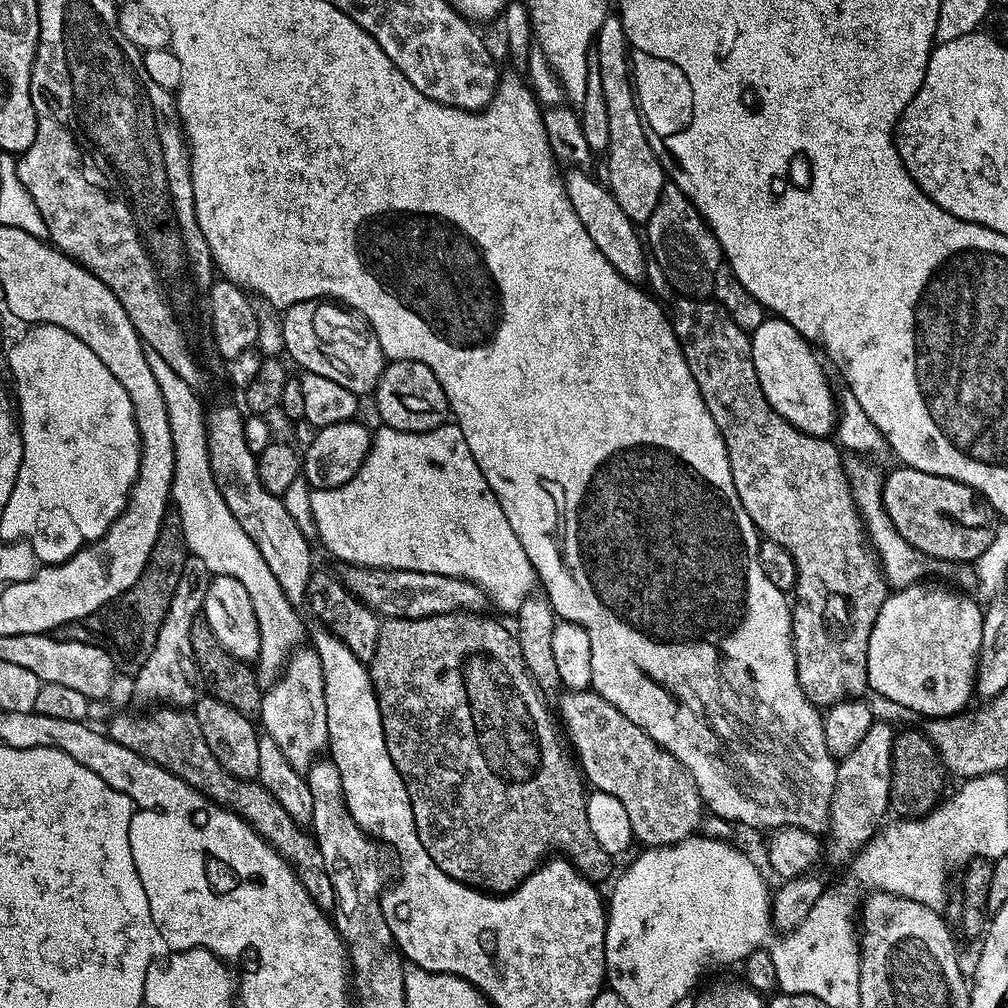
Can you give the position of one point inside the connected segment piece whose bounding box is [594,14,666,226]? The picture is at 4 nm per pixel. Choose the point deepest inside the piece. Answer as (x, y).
(636, 179)

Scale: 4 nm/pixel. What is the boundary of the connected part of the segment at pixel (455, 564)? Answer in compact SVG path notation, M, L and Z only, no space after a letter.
M449 422L444 427L433 432L422 434L410 434L399 432L393 428L381 427L372 437L372 449L358 474L346 486L329 492L313 491L312 495L312 520L316 523L316 532L324 543L324 548L332 556L341 560L341 565L355 566L358 568L385 568L387 572L421 572L422 574L442 574L450 578L468 580L471 584L477 584L488 594L489 601L496 604L504 612L519 613L520 607L528 601L538 588L536 568L530 562L526 550L522 550L522 542L518 542L518 534L510 522L506 522L506 510L498 502L494 490L490 490L490 482L482 474L478 462L474 462L474 454L470 454L470 446L466 442L466 434L457 428L455 423Z

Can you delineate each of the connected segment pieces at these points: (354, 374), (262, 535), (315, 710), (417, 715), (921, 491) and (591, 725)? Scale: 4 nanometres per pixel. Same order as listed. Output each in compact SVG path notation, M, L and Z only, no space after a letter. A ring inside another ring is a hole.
M308 300L287 309L283 316L284 346L303 373L321 375L361 398L375 393L388 359L361 314L332 302Z
M224 404L207 413L210 469L230 513L242 524L254 545L258 546L282 590L288 593L294 605L300 606L303 600L305 603L308 584L314 575L312 548L308 545L299 522L284 505L285 501L270 494L262 486L262 480L258 478L258 458L252 453L250 446L246 446L246 416L241 412Z
M302 651L291 657L286 670L288 678L282 684L269 687L265 693L260 724L262 728L264 726L265 735L281 747L290 764L305 773L319 757L317 755L329 745L329 716L321 658L313 651Z
M457 614L457 615L454 615L454 616L435 616L435 617L434 617L434 618L425 618L425 619L424 619L424 620L384 620L384 621L383 621L383 624L382 624L382 627L381 627L381 630L380 630L380 637L379 637L379 638L378 638L378 654L374 654L374 658L373 658L373 659L372 659L372 662L371 662L371 665L370 665L370 675L371 675L371 677L372 677L372 685L373 685L373 686L374 686L374 690L375 690L375 691L376 691L376 696L377 696L377 698L378 698L378 702L379 702L379 703L380 703L380 710L381 710L381 714L382 714L382 726L383 726L383 727L384 727L384 728L385 728L385 734L386 734L386 746L387 746L387 747L388 747L388 749L389 749L389 750L390 750L390 758L391 758L391 759L392 759L392 761L393 761L393 762L394 762L394 766L395 766L395 767L396 767L396 769L397 769L397 770L398 770L398 774L399 774L399 775L400 775L400 777L401 777L401 778L402 778L402 782L403 782L403 783L404 783L404 785L405 785L405 786L406 786L406 790L407 790L407 791L408 791L408 793L409 793L409 794L410 794L410 802L411 802L411 803L412 803L412 811L411 811L411 813L410 813L410 815L411 815L411 817L412 817L412 823L413 823L413 824L415 824L415 825L416 825L416 833L418 833L418 835L420 835L420 841L421 841L421 842L422 842L422 846L426 846L426 850L427 850L427 851L428 851L428 853L429 853L429 854L430 854L430 858L434 858L434 862L435 862L435 863L436 863L436 865L437 865L437 866L439 866L439 867L440 867L440 869L441 869L441 870L442 870L442 871L444 871L444 873L446 873L446 875L448 875L448 876L449 876L449 877L450 877L450 878L451 878L451 879L452 879L452 880L457 880L457 882L459 882L459 884L465 884L465 883L466 883L466 882L467 882L467 880L482 880L482 882L484 882L484 885L483 885L483 886L481 886L481 887L480 887L480 889L479 889L479 891L481 891L481 892L483 892L483 893L485 893L485 894L491 894L491 895L494 895L494 896L508 896L508 895L509 895L509 894L511 894L511 892L517 892L517 890L519 890L519 889L520 889L520 888L521 888L521 886L523 886L523 885L524 885L524 883L525 883L525 881L527 881L527 880L528 880L528 879L529 879L529 877L531 877L531 876L532 876L532 873L533 873L533 872L535 872L535 871L537 871L537 869L539 869L539 867L540 867L540 865L541 865L541 864L543 864L543 863L545 863L545 860L546 860L546 858L548 858L548 857L551 857L551 856L552 856L552 855L553 855L553 854L563 854L563 855L564 855L564 856L565 856L565 857L567 857L567 859L568 859L568 860L570 860L570 859L571 859L571 858L573 858L573 856L576 856L576 818L577 818L577 816L578 816L578 815L577 815L577 812L576 812L576 803L577 803L577 801L578 801L578 799L580 799L580 798L581 798L581 797L582 797L582 791L580 791L580 780L581 780L581 782L582 782L582 774L581 774L581 771L580 771L580 770L579 770L579 769L578 769L578 764L577 764L577 761L576 761L576 760L575 760L575 759L574 759L574 756L573 756L573 753L572 753L572 752L571 752L571 751L569 751L569 749L568 749L568 748L567 748L567 747L566 747L566 744L565 744L565 748L566 748L566 749L564 749L564 744L563 744L563 742L562 742L562 741L560 741L560 734L561 734L561 738L562 738L562 732L561 732L561 729L560 729L560 732L559 732L559 730L558 730L558 729L556 729L556 724L555 724L555 722L554 722L554 721L552 721L552 716L551 716L551 714L550 714L550 713L548 713L548 708L547 708L547 706L546 706L546 705L544 705L544 700L545 700L545 697L544 697L544 696L543 696L543 695L542 695L542 693L541 693L541 691L540 691L540 689L539 689L539 688L537 688L537 687L536 687L536 684L535 684L535 683L534 683L534 681L532 681L532 675L531 675L531 674L529 674L529 672L528 672L528 667L527 667L527 666L526 666L526 658L525 658L525 657L524 657L524 655L523 655L523 654L522 654L522 646L521 646L521 645L520 645L520 641L519 641L519 639L517 639L517 637L516 637L516 636L515 636L515 635L514 635L514 632L513 632L513 629L512 629L512 632L511 632L511 630L510 630L510 629L508 629L508 628L503 628L503 626L502 626L502 625L500 625L500 624L499 624L499 622L498 622L498 621L496 621L496 620L487 620L487 619L488 619L488 618L489 618L489 617L488 617L488 616L487 616L487 615L484 615L484 614Z
M901 467L892 476L889 475L885 479L883 502L888 517L894 522L895 529L902 534L903 540L933 560L941 560L949 565L973 565L984 556L994 542L995 531L992 526L991 528L988 526L976 528L980 516L980 504L982 508L979 495L972 488L954 482L953 479L938 478L937 475L923 474L913 468Z
M581 690L579 692L568 692L567 695L565 695L565 697L566 697L565 700L562 701L560 704L560 710L562 712L564 722L568 726L568 732L566 728L566 734L567 734L567 737L569 734L569 736L572 738L573 745L571 744L571 747L574 749L575 755L577 756L579 767L582 769L583 775L587 778L587 781L589 778L589 780L592 782L593 785L591 787L595 789L595 791L601 792L602 794L610 794L610 798L618 798L618 802L622 802L622 807L626 809L626 814L630 814L630 822L632 823L632 834L633 834L635 843L637 845L644 844L640 846L643 846L645 849L648 849L648 850L653 850L653 849L661 849L661 848L674 848L676 847L676 845L683 843L684 840L693 839L693 837L695 837L697 833L699 833L696 831L699 830L700 823L702 823L704 820L704 812L706 816L706 805L705 805L704 799L700 797L700 788L698 787L698 785L696 785L696 779L692 777L692 773L686 771L686 769L682 766L682 762L678 762L678 758L674 758L674 754L670 754L662 746L658 746L658 742L654 742L654 738L650 738L650 734L646 734L646 730L642 730L638 726L634 726L634 722L630 722L630 718L626 718L626 714L622 714L622 710L618 710L610 702L606 702L606 698L602 698L598 693L596 693L596 691Z

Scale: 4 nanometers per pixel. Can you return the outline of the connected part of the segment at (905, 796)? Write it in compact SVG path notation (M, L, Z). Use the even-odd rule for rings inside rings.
M923 731L903 732L894 742L892 759L892 807L897 817L904 820L922 820L940 807L944 796L944 783L950 780L934 742ZM944 796L944 797L943 797Z

